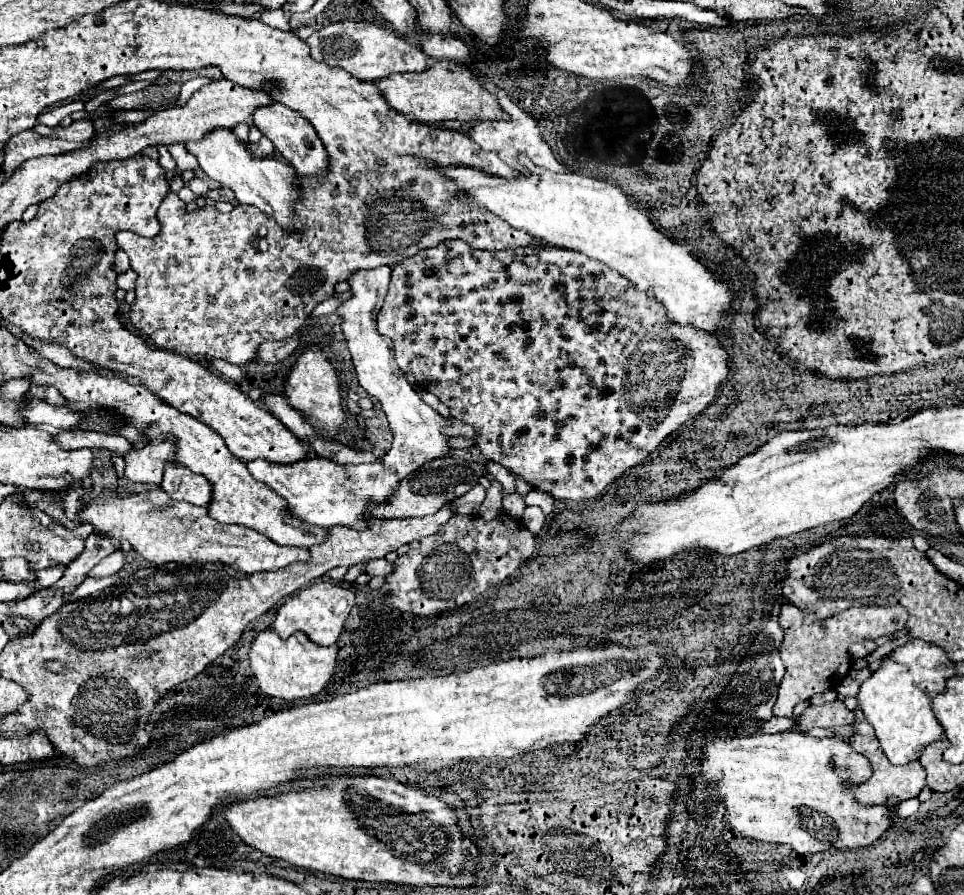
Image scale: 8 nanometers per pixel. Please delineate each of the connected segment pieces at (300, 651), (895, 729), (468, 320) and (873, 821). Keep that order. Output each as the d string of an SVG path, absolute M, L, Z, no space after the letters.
M272 628L262 630L250 648L250 668L258 678L260 690L268 696L282 700L318 696L334 676L336 658L336 646L318 646L310 642L304 634L292 634L288 640L282 640Z
M886 660L870 680L866 680L858 692L860 710L876 730L876 738L894 766L918 760L922 750L936 740L944 738L944 730L938 724L930 706L930 696L914 686L910 672L904 664Z
M448 240L436 248L420 250L416 256L394 266L390 292L378 314L378 330L392 340L398 366L406 374L412 374L416 382L422 382L428 392L436 394L444 404L448 404L454 418L478 430L476 448L486 458L502 464L536 490L548 492L556 500L572 502L598 498L604 488L620 478L628 468L642 464L666 436L676 432L684 422L696 418L712 404L718 386L730 372L728 352L720 346L716 336L704 334L694 326L676 326L666 318L660 302L632 288L632 282L622 278L616 270L610 270L602 262L586 258L584 254L552 246L486 252L474 250L462 240Z
M798 732L756 734L750 738L732 740L708 740L704 744L702 758L702 778L706 778L708 786L712 786L712 794L724 798L724 806L728 806L726 818L730 820L732 830L762 842L790 844L798 854L816 854L824 848L866 848L880 840L880 836L892 826L892 808L862 806L854 798L854 788L866 782L870 774L870 760L852 750L844 738L812 738Z

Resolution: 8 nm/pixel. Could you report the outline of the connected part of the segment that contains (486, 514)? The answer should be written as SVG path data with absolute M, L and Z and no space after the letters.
M492 480L492 486L486 490L486 500L480 508L480 516L484 520L494 520L502 514L502 484L498 480Z

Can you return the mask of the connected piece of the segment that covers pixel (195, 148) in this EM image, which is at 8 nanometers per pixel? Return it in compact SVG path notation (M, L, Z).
M218 128L218 130L212 130L210 134L206 134L206 138L198 140L198 142L188 142L184 144L186 150L196 156L202 172L210 178L210 180L216 180L220 182L222 186L230 188L234 194L236 194L236 200L240 204L252 204L252 206L258 206L264 214L272 216L278 224L282 224L286 230L292 230L292 208L298 200L298 178L296 178L296 172L290 164L286 162L280 162L280 160L274 160L274 158L256 158L250 150L248 150L248 144L242 142L232 130L226 130L226 128Z

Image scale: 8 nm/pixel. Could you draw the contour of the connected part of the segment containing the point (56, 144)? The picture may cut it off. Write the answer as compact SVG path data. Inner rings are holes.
M22 132L6 142L2 170L6 176L10 176L28 158L48 156L48 154L64 154L64 152L72 152L74 148L82 148L82 146L84 146L84 142L66 142L60 138L38 136L34 132Z

